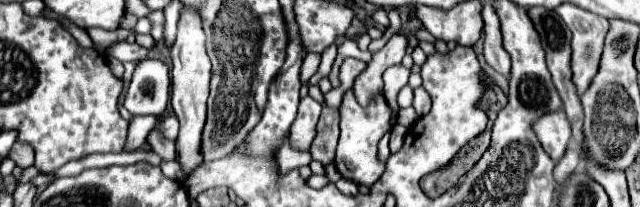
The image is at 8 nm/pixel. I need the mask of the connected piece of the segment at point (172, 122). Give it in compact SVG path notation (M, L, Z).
M170 111L166 113L166 121L162 121L162 133L166 133L166 137L170 139L178 137L178 119Z

